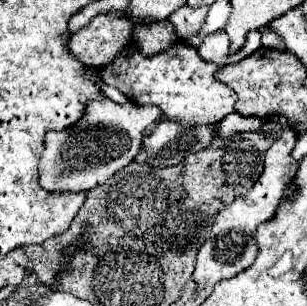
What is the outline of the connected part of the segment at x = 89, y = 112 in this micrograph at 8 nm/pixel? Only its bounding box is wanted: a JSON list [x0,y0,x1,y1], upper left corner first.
[39,99,161,191]

